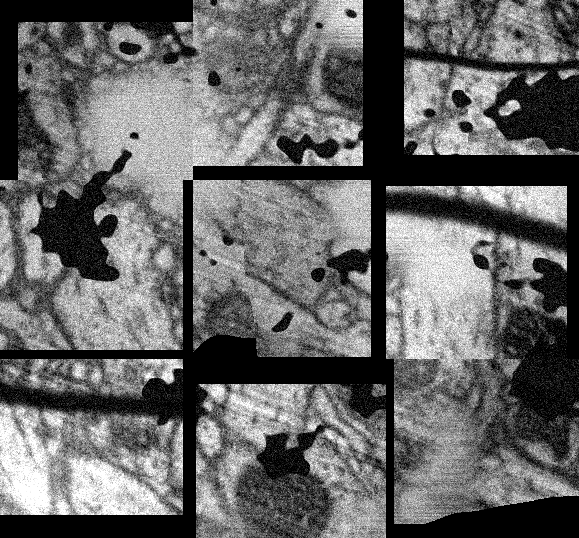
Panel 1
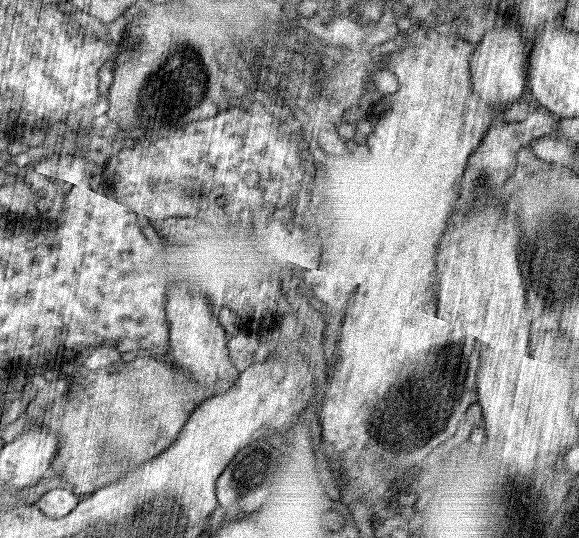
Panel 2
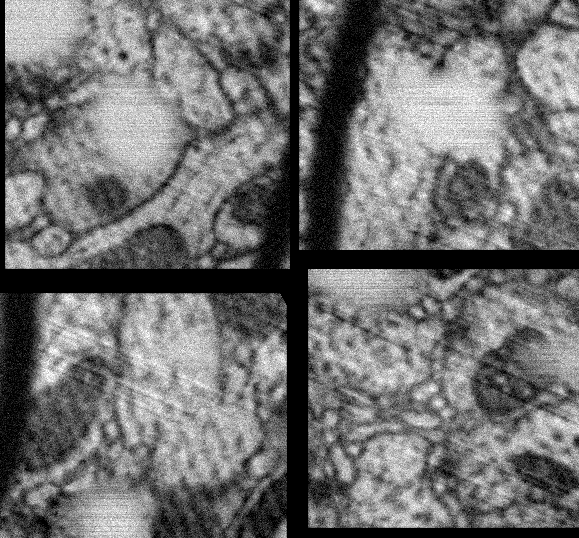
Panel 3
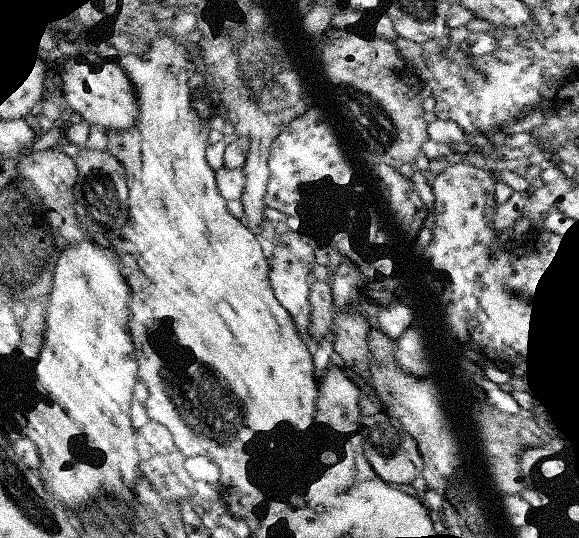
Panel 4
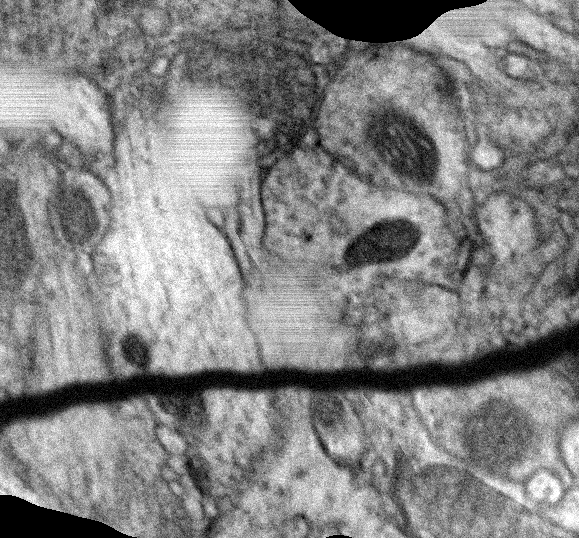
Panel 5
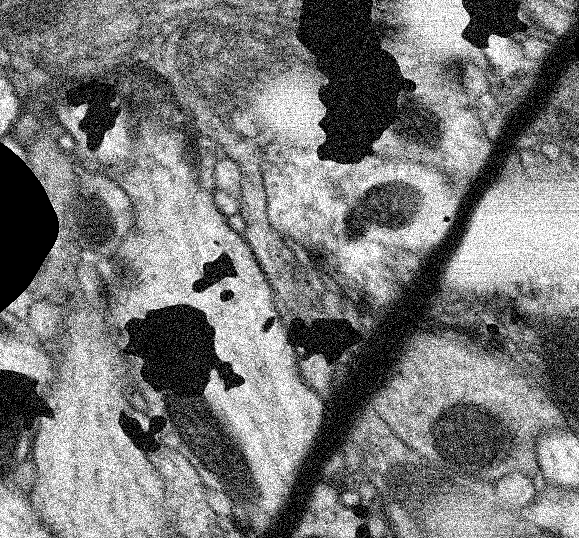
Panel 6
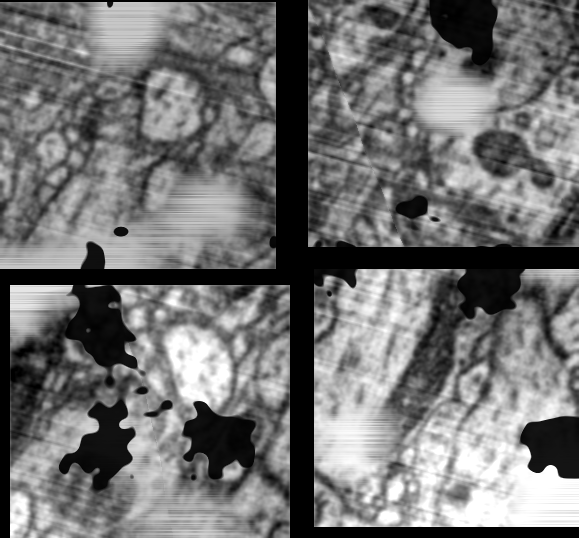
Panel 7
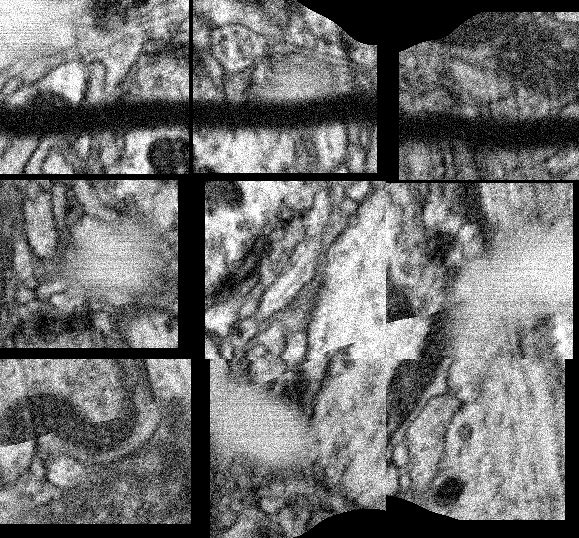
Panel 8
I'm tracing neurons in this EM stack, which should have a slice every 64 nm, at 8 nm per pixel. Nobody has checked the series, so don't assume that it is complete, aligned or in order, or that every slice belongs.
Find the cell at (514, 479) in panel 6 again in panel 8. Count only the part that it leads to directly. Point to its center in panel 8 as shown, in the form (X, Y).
(62, 472)

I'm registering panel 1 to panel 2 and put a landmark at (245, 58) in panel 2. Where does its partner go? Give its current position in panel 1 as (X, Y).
(286, 54)

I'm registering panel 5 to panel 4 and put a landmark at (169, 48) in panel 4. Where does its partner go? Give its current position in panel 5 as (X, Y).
(147, 89)

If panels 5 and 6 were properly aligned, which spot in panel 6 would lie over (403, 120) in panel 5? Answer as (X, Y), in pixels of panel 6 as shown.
(409, 96)

